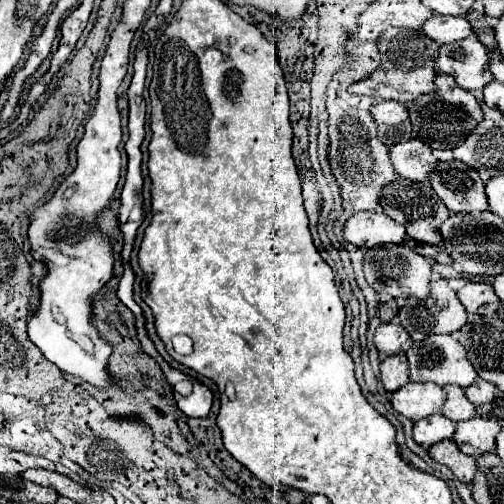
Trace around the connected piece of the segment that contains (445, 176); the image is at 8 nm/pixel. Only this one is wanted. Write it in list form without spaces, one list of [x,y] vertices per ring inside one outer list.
[[[439,163],[431,173],[431,187],[449,211],[471,213],[489,209],[485,183],[479,173],[465,163]]]

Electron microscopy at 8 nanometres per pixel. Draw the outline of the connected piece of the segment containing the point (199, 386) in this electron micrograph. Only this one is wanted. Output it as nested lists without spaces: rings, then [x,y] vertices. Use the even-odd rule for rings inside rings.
[[[195,381],[193,391],[187,397],[175,393],[175,401],[177,401],[179,409],[189,417],[207,417],[211,411],[211,405],[213,405],[213,393],[207,385]]]

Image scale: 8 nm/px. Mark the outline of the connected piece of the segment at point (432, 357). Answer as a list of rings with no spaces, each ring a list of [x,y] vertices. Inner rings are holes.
[[[431,335],[425,341],[415,341],[411,349],[407,349],[407,359],[409,359],[409,375],[411,381],[431,381],[437,385],[459,385],[459,387],[469,387],[471,383],[475,383],[477,379],[477,371],[473,369],[473,365],[467,359],[467,351],[465,347],[453,337],[453,335]]]

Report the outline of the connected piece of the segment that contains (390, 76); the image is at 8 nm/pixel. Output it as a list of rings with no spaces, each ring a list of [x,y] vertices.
[[[391,27],[379,37],[379,51],[381,51],[381,67],[369,75],[367,79],[361,79],[349,87],[349,93],[353,95],[369,95],[375,101],[379,99],[393,99],[401,103],[411,103],[419,95],[435,95],[435,59],[439,57],[439,45],[429,39],[421,29],[397,29]]]

